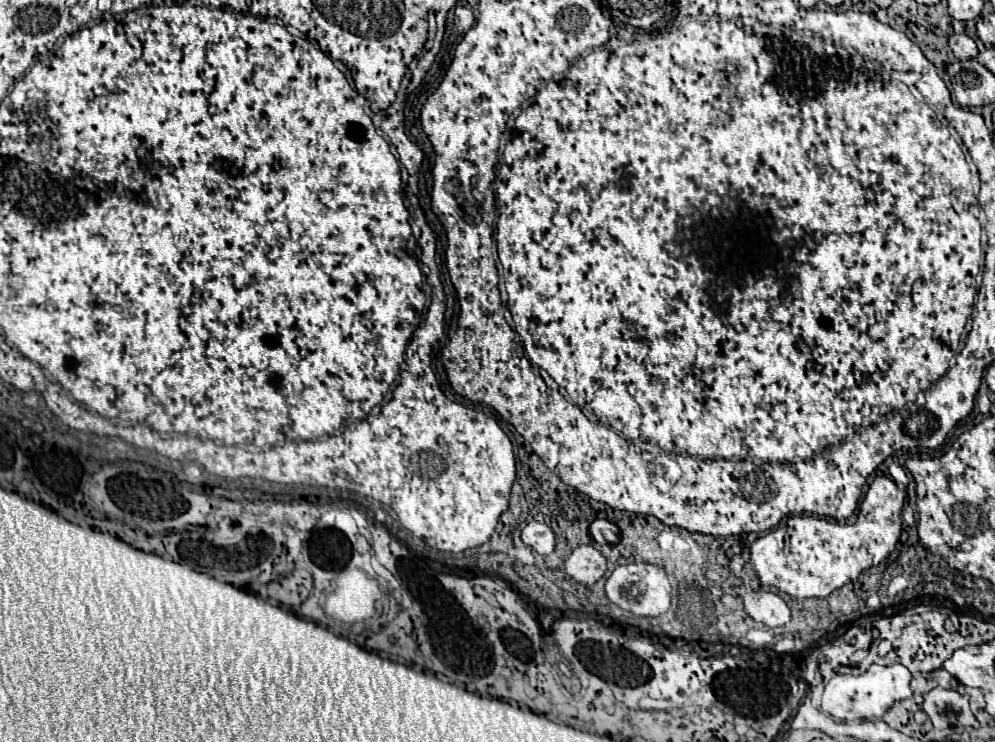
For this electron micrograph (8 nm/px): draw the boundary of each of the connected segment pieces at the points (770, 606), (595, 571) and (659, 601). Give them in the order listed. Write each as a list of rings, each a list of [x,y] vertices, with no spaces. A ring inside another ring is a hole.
[[[768,590],[748,592],[744,596],[744,610],[756,622],[762,622],[770,628],[784,626],[790,622],[790,608],[776,592],[768,592]]]
[[[578,546],[566,560],[566,572],[580,584],[594,584],[606,572],[606,558],[594,546]]]
[[[626,564],[618,566],[606,580],[606,596],[616,606],[636,614],[636,616],[660,616],[670,608],[672,586],[662,566],[654,564]]]

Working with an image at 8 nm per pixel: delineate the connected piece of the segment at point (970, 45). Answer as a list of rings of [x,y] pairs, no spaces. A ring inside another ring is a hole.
[[[952,34],[950,40],[948,40],[948,44],[950,44],[950,48],[952,48],[952,52],[954,52],[954,56],[958,60],[976,58],[976,54],[978,54],[976,42],[970,36],[966,36],[966,34]]]

